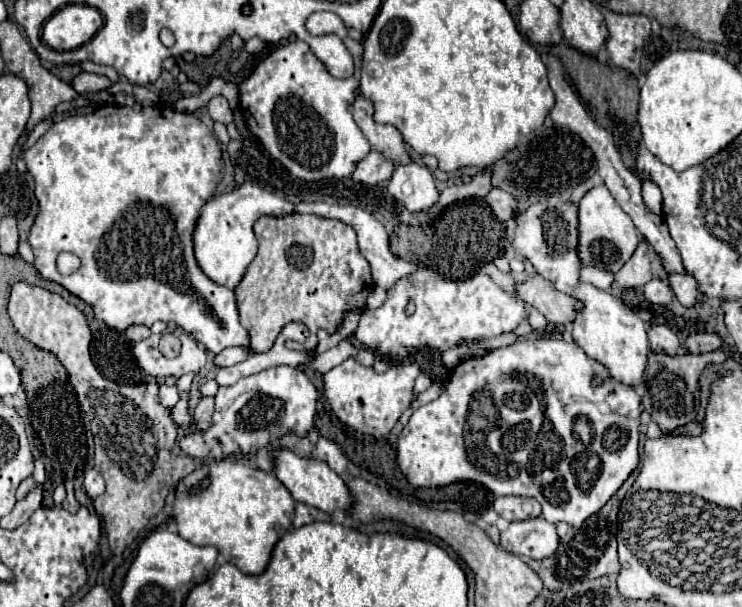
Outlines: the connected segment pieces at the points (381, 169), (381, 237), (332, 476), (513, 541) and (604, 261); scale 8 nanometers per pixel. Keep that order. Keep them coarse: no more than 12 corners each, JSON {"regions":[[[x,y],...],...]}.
{"regions":[[[379,151],[369,155],[353,179],[369,187],[383,185],[395,169]],[[301,201],[297,213],[351,225],[377,287],[415,271],[389,251],[385,227],[353,205]],[[271,451],[295,501],[347,511],[347,485],[325,461]],[[543,517],[513,521],[501,547],[525,559],[551,557],[557,527]],[[605,185],[579,201],[579,259],[615,273],[639,233]]]}

